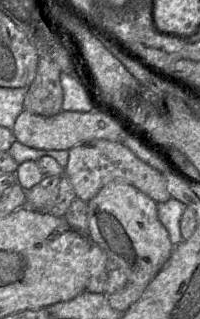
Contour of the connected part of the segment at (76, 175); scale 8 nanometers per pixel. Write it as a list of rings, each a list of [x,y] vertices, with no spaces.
[[[94,139],[69,150],[65,175],[70,179],[76,196],[88,202],[108,183],[126,182],[149,196],[156,203],[171,199],[162,173],[139,159],[128,147],[119,141]]]

